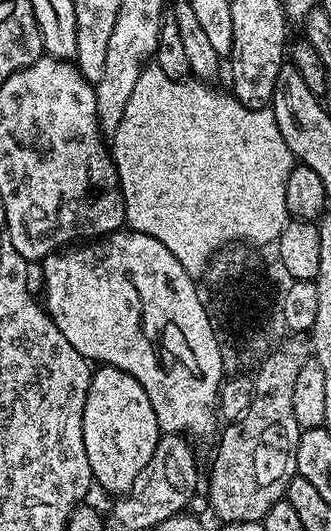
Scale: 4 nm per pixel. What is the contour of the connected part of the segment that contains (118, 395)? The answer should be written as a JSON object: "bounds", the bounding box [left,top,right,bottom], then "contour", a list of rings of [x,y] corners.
{"bounds":[83,366,163,494],"contour":[[[101,366],[90,375],[87,402],[83,406],[83,446],[87,450],[87,462],[91,462],[91,474],[96,487],[112,494],[127,494],[133,488],[135,478],[151,462],[151,454],[155,454],[155,446],[163,433],[155,418],[155,410],[151,406],[151,398],[139,386],[131,374],[118,368]]]}

